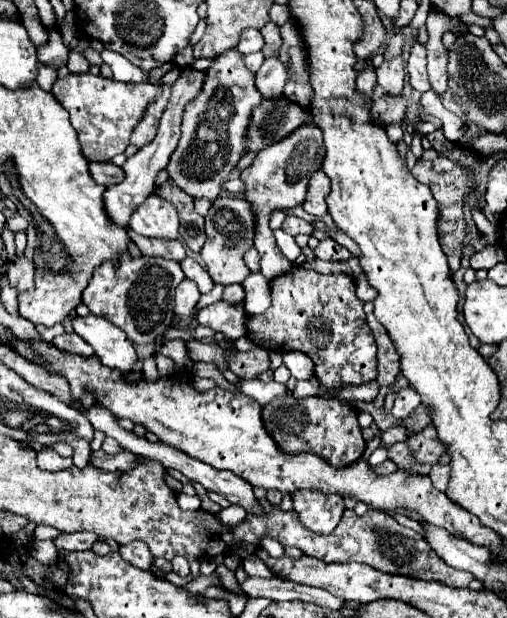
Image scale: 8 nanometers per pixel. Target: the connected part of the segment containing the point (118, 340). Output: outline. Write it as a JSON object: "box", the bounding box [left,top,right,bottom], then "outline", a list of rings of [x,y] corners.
{"box":[73,314,139,374],"outline":[[[89,314],[85,318],[75,316],[73,318],[73,330],[93,346],[95,354],[99,356],[101,364],[119,370],[123,374],[133,372],[135,362],[139,360],[135,346],[127,338],[127,334],[111,324],[109,320]]]}

